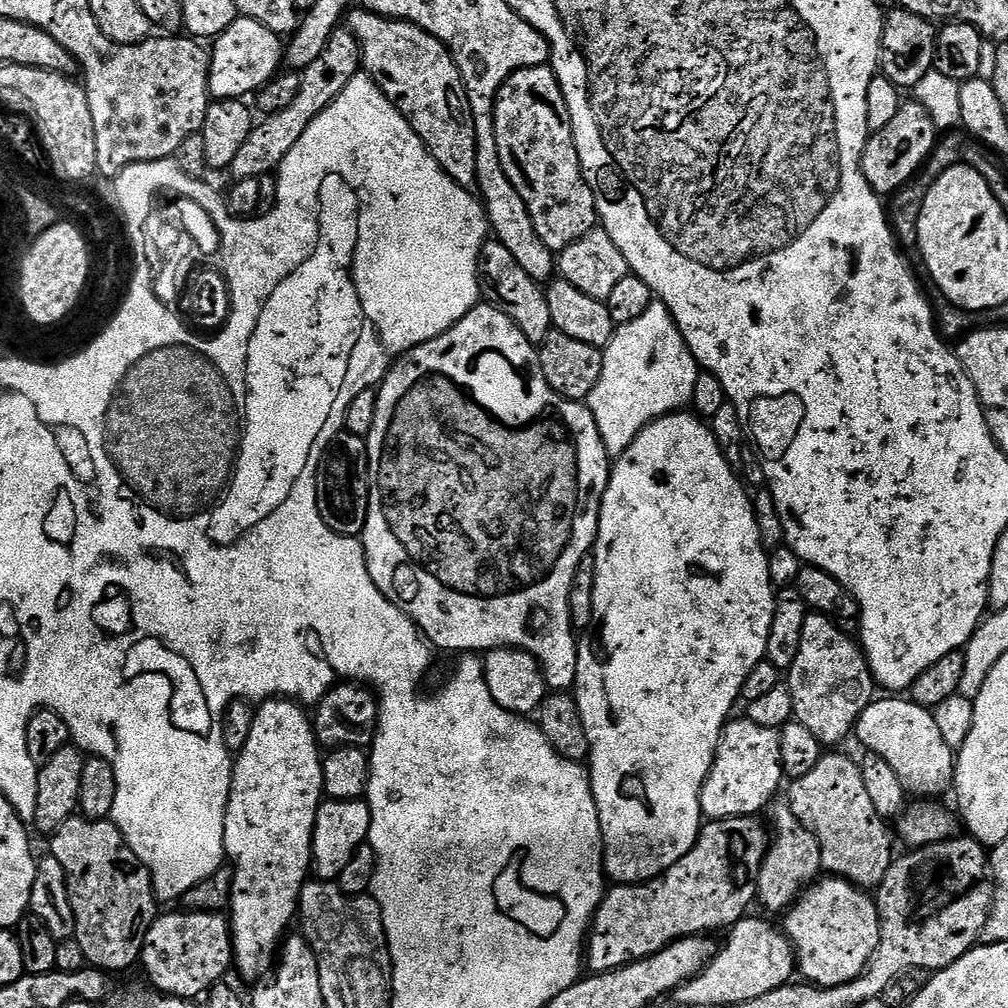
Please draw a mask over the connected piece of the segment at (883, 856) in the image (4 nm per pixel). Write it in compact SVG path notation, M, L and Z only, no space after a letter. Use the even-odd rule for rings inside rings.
M821 755L817 765L805 777L791 781L792 789L788 792L786 803L802 826L811 828L818 838L818 846L822 850L820 867L829 877L847 880L861 890L875 890L880 887L882 878L886 878L886 870L890 870L894 851L887 828L889 825L875 812L860 770L861 765L848 756Z

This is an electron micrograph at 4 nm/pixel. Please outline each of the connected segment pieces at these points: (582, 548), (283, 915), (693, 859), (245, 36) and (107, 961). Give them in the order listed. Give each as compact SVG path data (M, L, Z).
M481 302L475 308L471 308L449 332L443 332L438 338L420 344L417 348L411 348L405 356L401 356L388 369L384 379L380 381L376 393L374 430L370 430L366 439L368 441L370 498L368 499L368 517L362 533L362 543L364 545L364 556L368 559L368 573L374 582L374 586L378 586L378 590L382 590L382 594L390 603L401 608L412 619L417 629L422 633L423 639L427 640L429 645L435 646L437 649L439 649L438 647L445 648L448 652L456 652L455 654L483 654L492 651L493 648L520 648L533 656L540 664L540 669L544 672L544 683L551 691L568 692L576 683L576 650L578 647L578 636L572 627L568 599L574 582L574 574L578 570L582 558L593 551L596 531L600 525L600 503L604 497L604 491L608 489L608 477L610 475L610 457L608 451L604 449L604 443L598 434L598 426L594 422L591 410L579 400L568 400L564 396L559 396L548 385L542 374L537 345L531 344L526 338L526 334L522 334L522 330L518 330L518 326L514 326L514 322L510 318L506 318L506 314L502 314L502 310L492 307L487 302Z
M295 700L263 701L256 708L250 738L246 738L246 746L232 765L232 785L224 819L224 851L233 871L230 897L232 954L235 971L240 971L251 982L259 981L273 971L274 957L289 931L287 928L291 924L293 927L297 919L300 891L310 879L312 831L324 796L324 783L322 749L316 743L309 713L304 712L307 711Z
M739 816L733 820L714 820L705 823L700 830L700 836L696 840L696 845L689 850L684 857L681 858L675 866L670 870L666 870L664 875L655 880L645 880L643 884L616 884L609 887L604 893L604 900L600 904L600 909L596 912L595 918L592 920L592 927L589 931L586 941L586 964L593 973L613 972L615 968L621 968L627 964L634 964L639 960L650 958L654 954L658 954L660 950L670 946L674 941L681 940L687 936L703 936L705 934L716 934L719 928L723 930L731 929L732 925L744 919L748 908L757 899L756 883L760 877L760 867L764 861L764 855L768 852L770 843L770 832L767 827L764 828L759 824L759 819L751 816Z
M240 16L211 45L208 62L208 91L211 99L238 100L251 97L281 71L280 64L282 68L281 37L262 26L262 22Z
M74 814L51 833L50 855L62 862L66 886L76 923L75 939L82 946L85 961L105 973L137 967L144 939L158 915L152 874L130 850L111 819L88 820Z

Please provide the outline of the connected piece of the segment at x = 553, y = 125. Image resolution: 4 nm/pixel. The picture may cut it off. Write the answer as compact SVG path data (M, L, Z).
M551 67L520 68L504 83L496 95L494 134L498 142L498 158L502 158L502 170L506 170L506 178L514 182L514 190L522 194L522 202L526 202L526 210L530 210L530 218L534 222L534 230L538 230L538 238L542 238L542 242L550 246L553 254L558 254L566 246L578 242L578 238L597 227L596 199L592 187L584 177L566 98Z

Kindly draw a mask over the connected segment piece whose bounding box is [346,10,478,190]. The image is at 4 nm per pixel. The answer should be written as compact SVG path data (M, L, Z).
M353 10L349 12L346 17L346 27L349 32L356 35L356 40L360 43L360 63L363 71L378 85L384 97L408 119L410 126L418 134L418 138L422 138L422 142L438 162L438 166L442 166L442 170L446 174L450 174L450 178L454 178L454 182L458 182L462 187L469 190L475 189L476 179L478 178L478 146L476 145L476 131L474 130L474 114L468 101L468 91L464 85L462 74L458 70L455 58L452 57L452 53L449 52L445 44L438 38L431 36L426 30L419 28L417 24L410 23L409 20L392 20L389 16L379 16L378 13L367 10Z

